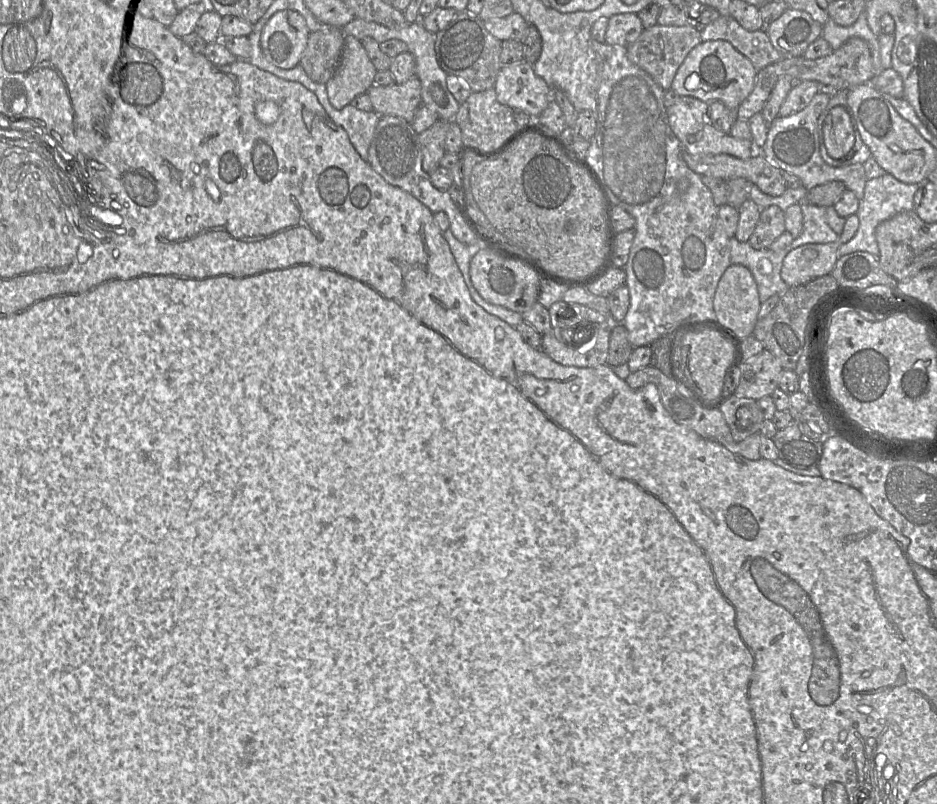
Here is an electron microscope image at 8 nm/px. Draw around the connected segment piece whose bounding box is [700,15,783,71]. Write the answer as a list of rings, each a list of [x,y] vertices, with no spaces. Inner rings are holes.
[[[719,16],[700,32],[701,41],[725,40],[746,56],[757,71],[783,57],[763,30],[748,31],[732,16]]]

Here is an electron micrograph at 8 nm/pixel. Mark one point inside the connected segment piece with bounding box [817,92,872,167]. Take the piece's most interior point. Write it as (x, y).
(841, 135)

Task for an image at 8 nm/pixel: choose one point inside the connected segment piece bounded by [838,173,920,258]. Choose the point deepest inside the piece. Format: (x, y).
(884, 197)

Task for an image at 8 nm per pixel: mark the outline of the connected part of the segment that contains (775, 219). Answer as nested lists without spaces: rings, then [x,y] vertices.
[[[779,206],[761,208],[759,221],[748,243],[755,249],[768,249],[785,231],[785,213]]]

